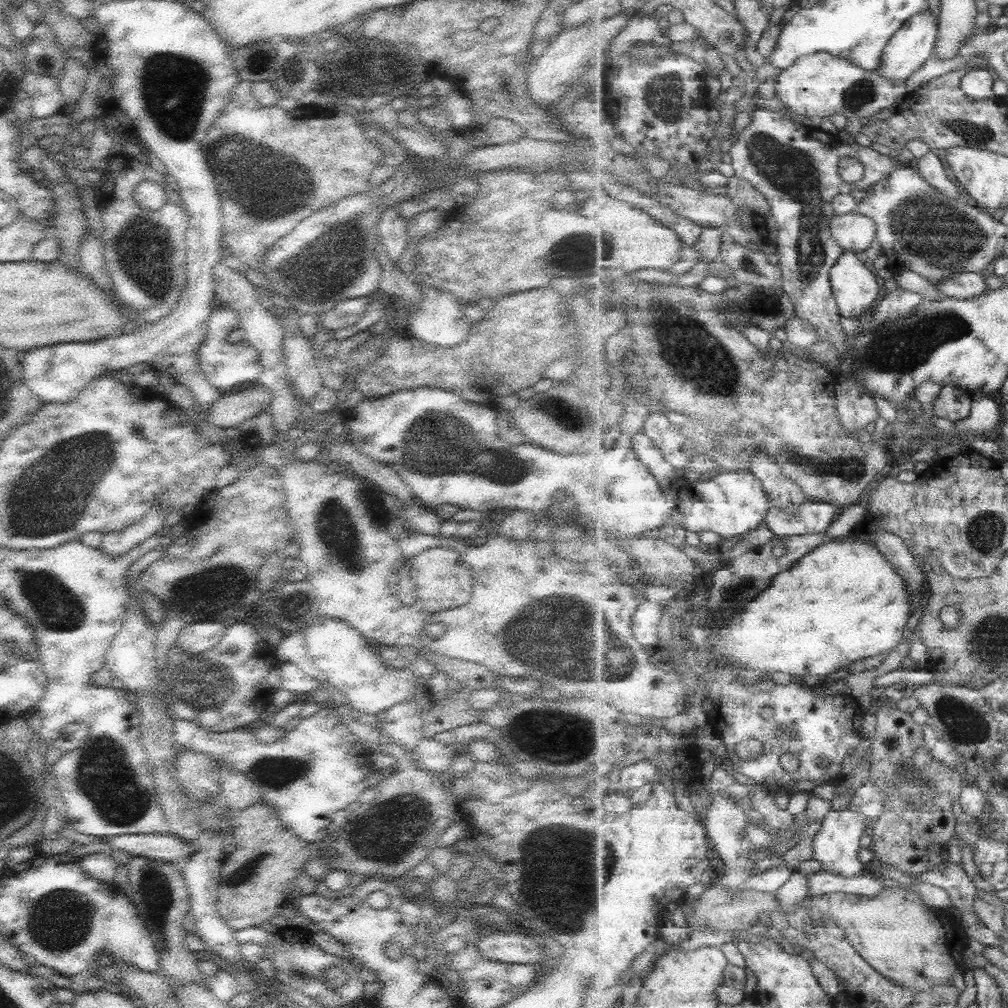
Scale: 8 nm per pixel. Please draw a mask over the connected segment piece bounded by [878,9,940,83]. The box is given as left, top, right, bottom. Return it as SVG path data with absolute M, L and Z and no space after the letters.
M929 9L916 14L911 20L907 21L903 28L894 34L888 47L884 50L882 65L878 68L883 78L887 78L889 82L906 83L913 76L913 72L919 70L934 54L939 29L939 20L931 14Z

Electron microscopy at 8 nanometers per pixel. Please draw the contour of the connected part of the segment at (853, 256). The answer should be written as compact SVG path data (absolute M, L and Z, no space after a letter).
M844 251L831 270L830 278L843 317L861 318L877 304L881 284L854 251Z

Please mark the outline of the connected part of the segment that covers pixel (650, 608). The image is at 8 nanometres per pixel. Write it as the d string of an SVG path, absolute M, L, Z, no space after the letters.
M643 600L633 617L634 637L653 651L660 648L659 625L664 615L665 604Z

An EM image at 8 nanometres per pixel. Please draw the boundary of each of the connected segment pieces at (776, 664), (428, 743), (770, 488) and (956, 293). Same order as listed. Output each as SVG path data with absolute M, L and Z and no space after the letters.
M867 532L861 537L855 537L850 534L844 539L827 540L821 546L818 546L813 552L807 554L803 558L800 558L796 566L792 570L780 573L773 579L771 586L762 592L753 602L748 602L747 606L744 606L741 610L736 610L736 614L732 614L732 618L728 618L726 622L722 622L722 619L716 621L716 626L712 628L705 628L709 633L705 640L707 646L712 646L711 662L708 667L723 666L727 668L747 669L754 670L759 676L767 674L779 679L800 679L806 676L806 674L814 674L820 677L824 677L831 672L837 672L837 670L847 669L850 664L857 662L857 660L863 660L864 658L873 658L880 654L886 654L895 650L899 646L899 642L908 639L910 636L907 631L907 624L909 624L909 618L914 610L912 603L912 596L908 589L908 582L887 562L887 558L883 556L882 552L879 552L876 544L864 541Z
M421 737L415 743L412 755L416 765L423 771L444 774L451 767L456 753L450 745Z
M763 452L755 454L751 471L761 481L773 507L791 510L808 501L803 489L782 473L782 467L770 455Z
M975 272L959 274L941 281L935 288L945 298L969 299L989 291L985 276L986 274Z

